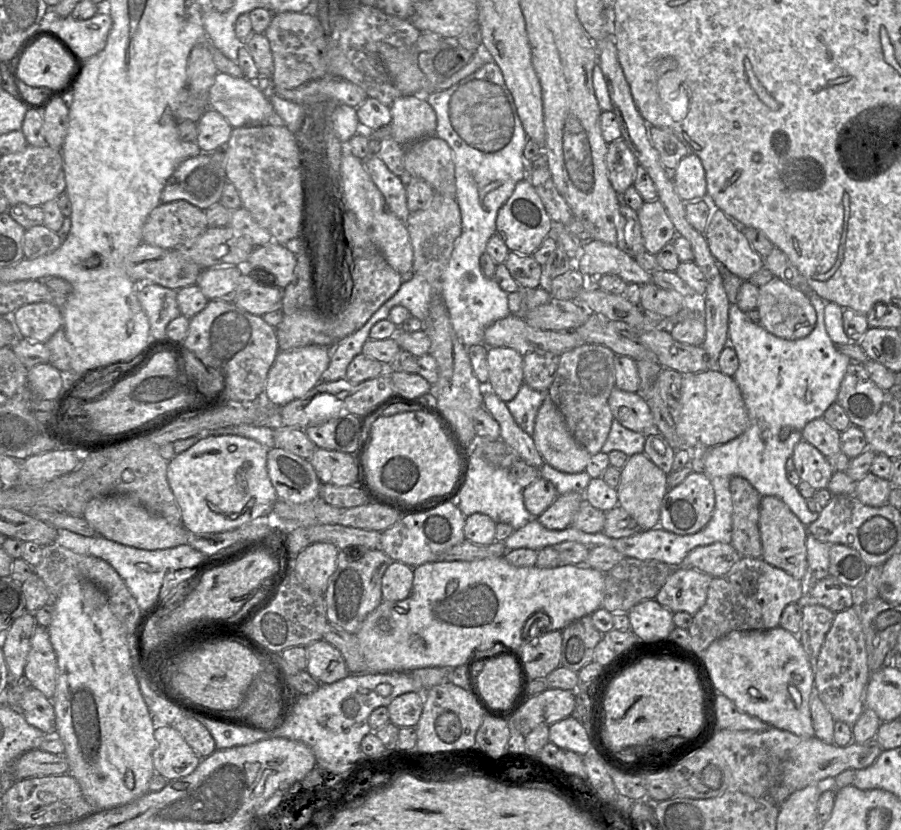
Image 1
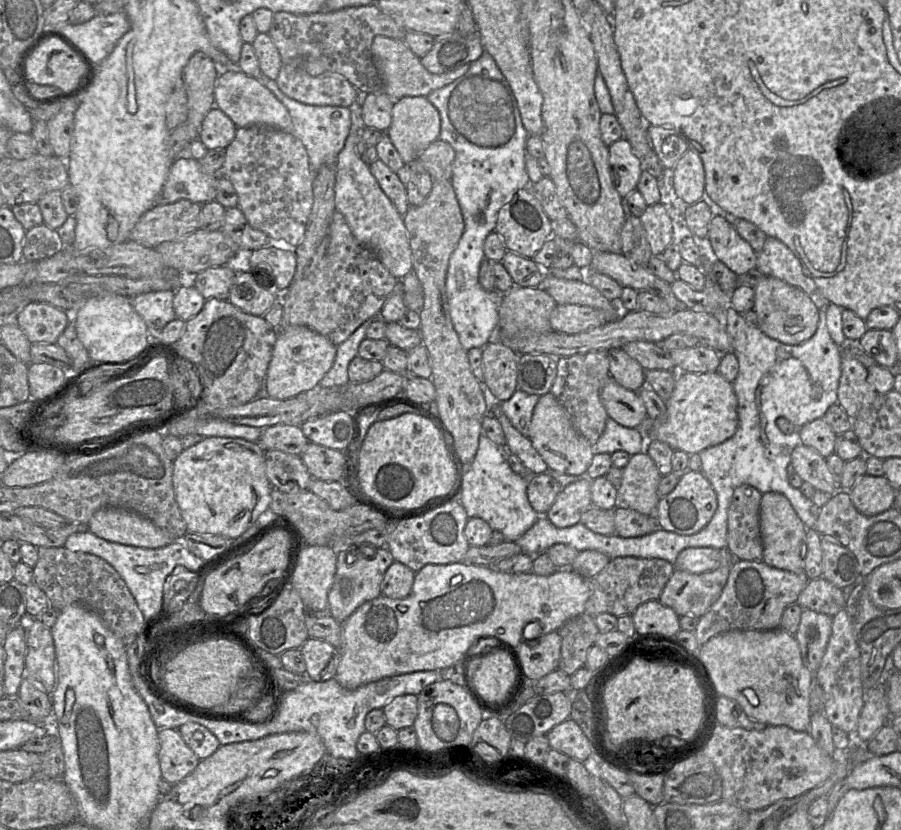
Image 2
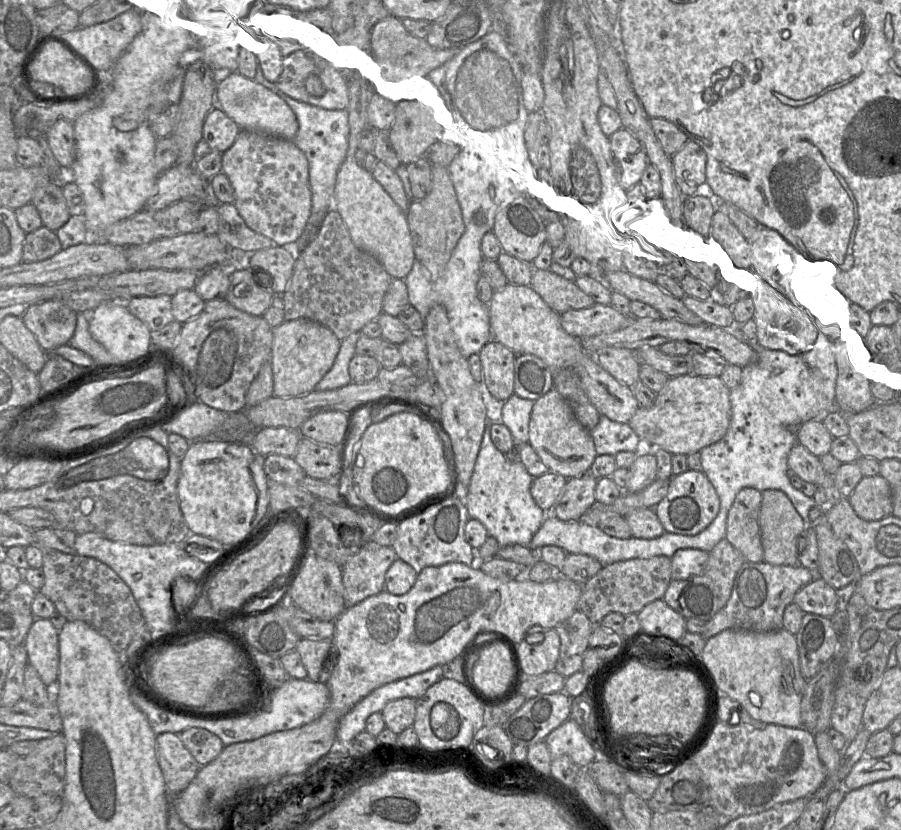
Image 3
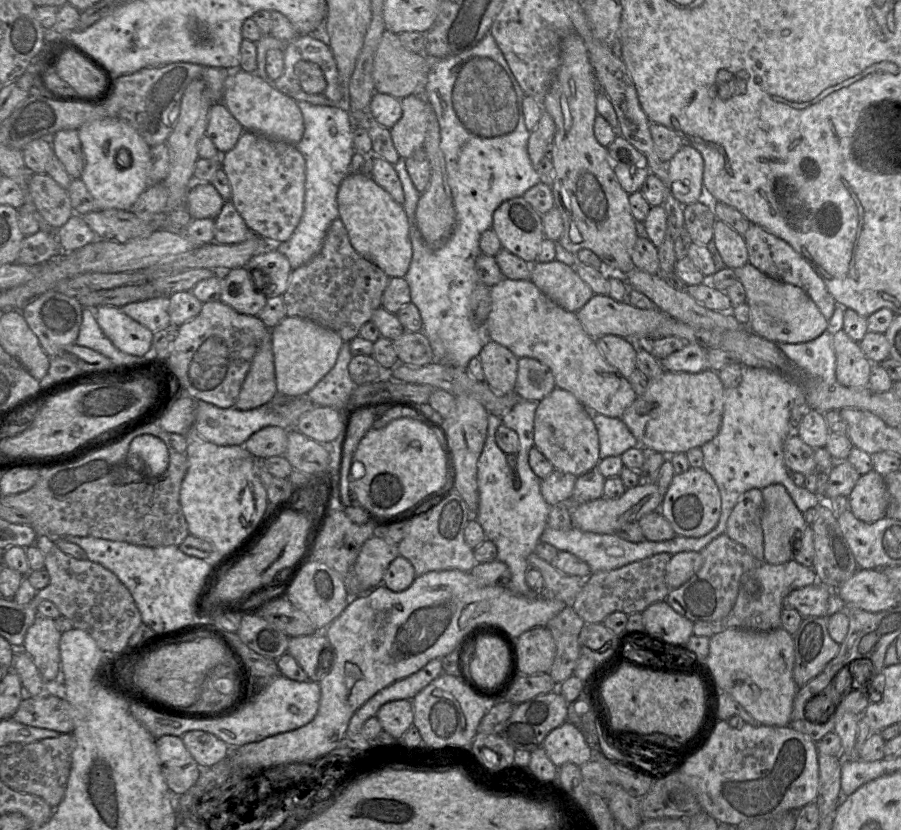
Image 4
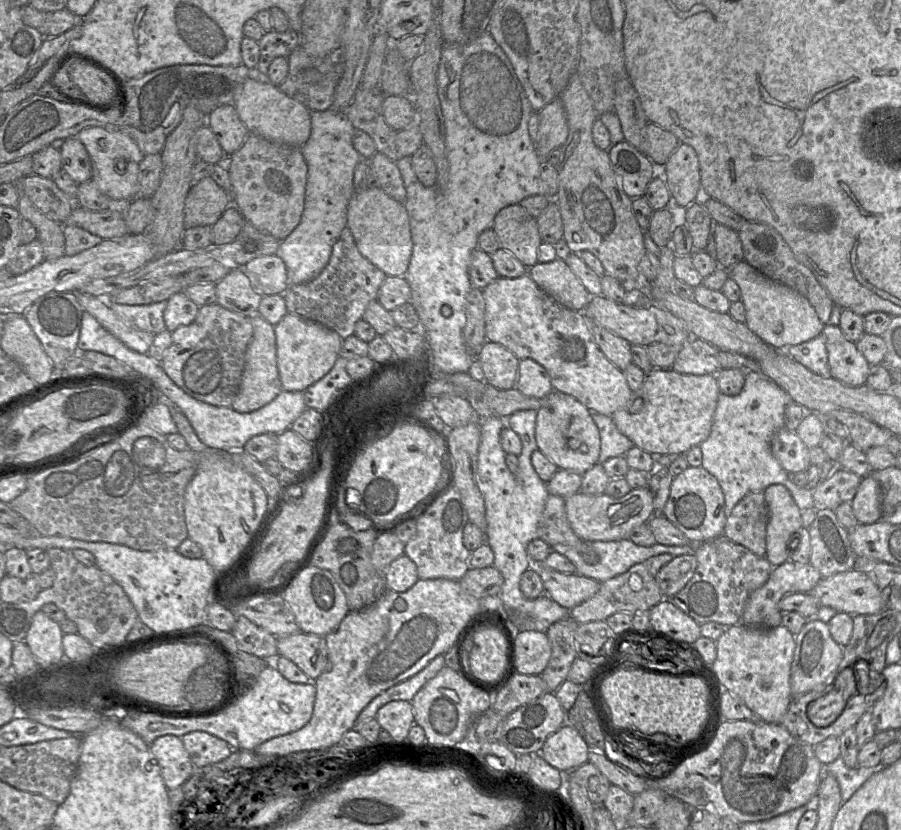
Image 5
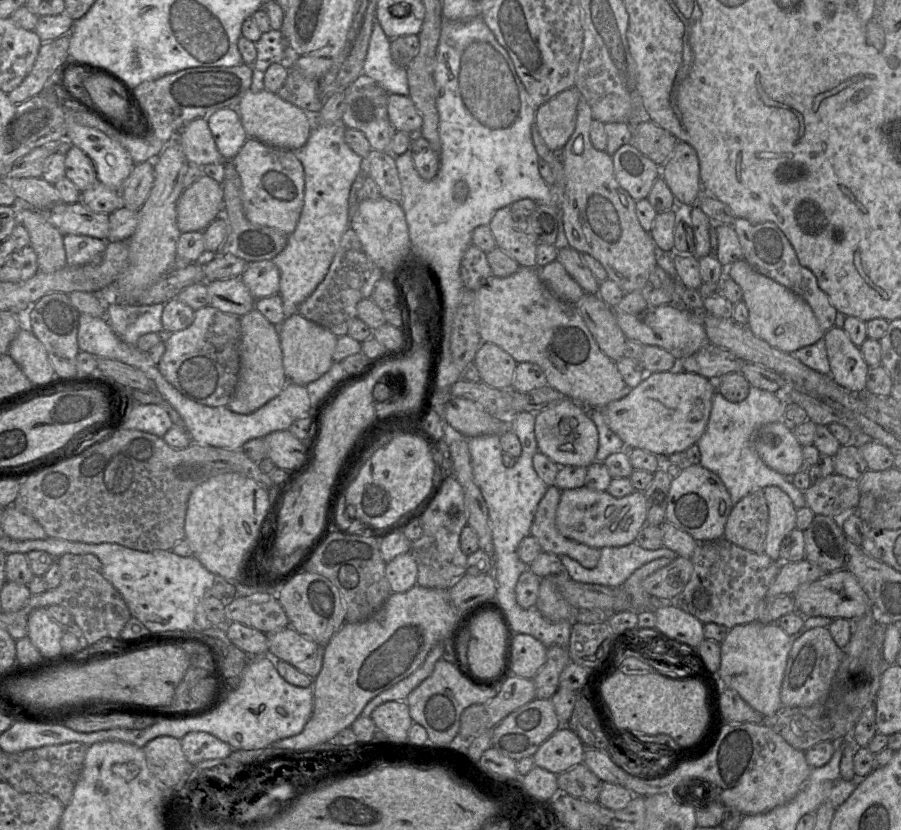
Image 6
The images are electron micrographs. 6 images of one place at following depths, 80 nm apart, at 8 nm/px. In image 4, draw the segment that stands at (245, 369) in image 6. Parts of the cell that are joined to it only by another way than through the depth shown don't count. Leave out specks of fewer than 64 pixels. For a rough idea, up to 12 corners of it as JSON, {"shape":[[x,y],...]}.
{"shape":[[271,330],[256,352],[235,406],[277,395]]}

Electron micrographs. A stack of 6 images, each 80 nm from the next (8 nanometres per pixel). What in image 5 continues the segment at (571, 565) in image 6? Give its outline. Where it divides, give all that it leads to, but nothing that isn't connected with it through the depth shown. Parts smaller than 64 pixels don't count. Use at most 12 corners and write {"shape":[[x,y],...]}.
{"shape":[[630,539],[593,541],[596,564],[557,544],[577,574],[604,582],[656,555],[693,554],[696,543],[644,547]]}

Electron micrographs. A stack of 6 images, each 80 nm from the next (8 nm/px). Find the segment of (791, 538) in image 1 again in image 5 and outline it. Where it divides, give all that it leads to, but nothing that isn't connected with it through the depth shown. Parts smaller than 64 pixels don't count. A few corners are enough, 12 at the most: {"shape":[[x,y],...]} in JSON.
{"shape":[[782,484],[763,493],[768,508],[765,557],[788,561],[801,510]]}

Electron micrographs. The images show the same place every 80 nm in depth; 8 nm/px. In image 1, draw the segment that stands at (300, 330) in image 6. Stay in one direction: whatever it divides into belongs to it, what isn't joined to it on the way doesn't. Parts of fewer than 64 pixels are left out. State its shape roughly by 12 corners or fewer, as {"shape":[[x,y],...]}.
{"shape":[[329,347],[279,351],[266,378],[275,405],[304,397],[329,365]]}

